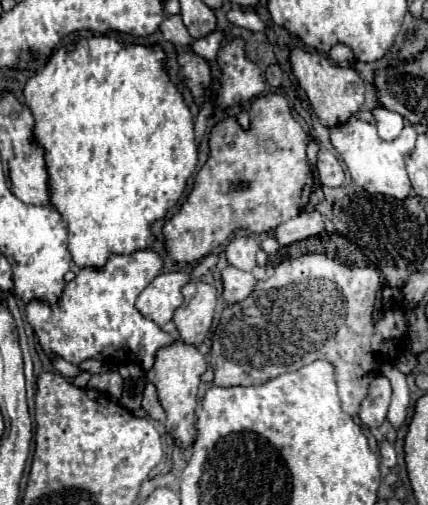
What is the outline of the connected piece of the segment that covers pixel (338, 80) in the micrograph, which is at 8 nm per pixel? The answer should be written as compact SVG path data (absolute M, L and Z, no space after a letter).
M294 47L290 49L290 63L292 63L292 73L298 81L298 85L306 91L314 113L322 121L322 125L332 127L340 121L346 121L352 117L364 103L364 83L360 75L350 69L350 67L334 67L324 55L306 49L306 47Z

